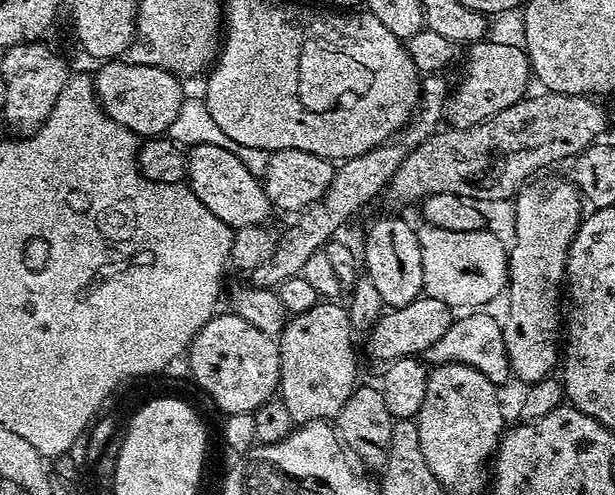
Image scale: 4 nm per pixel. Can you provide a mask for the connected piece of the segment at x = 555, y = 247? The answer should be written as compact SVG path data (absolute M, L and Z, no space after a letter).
M552 184L541 192L535 192L531 186L525 187L515 197L517 234L508 253L508 313L502 316L505 353L508 355L508 367L517 381L526 384L538 383L553 375L552 367L557 367L562 348L558 341L562 336L562 285L564 279L564 259L568 257L568 247L580 228L581 193L575 184Z

